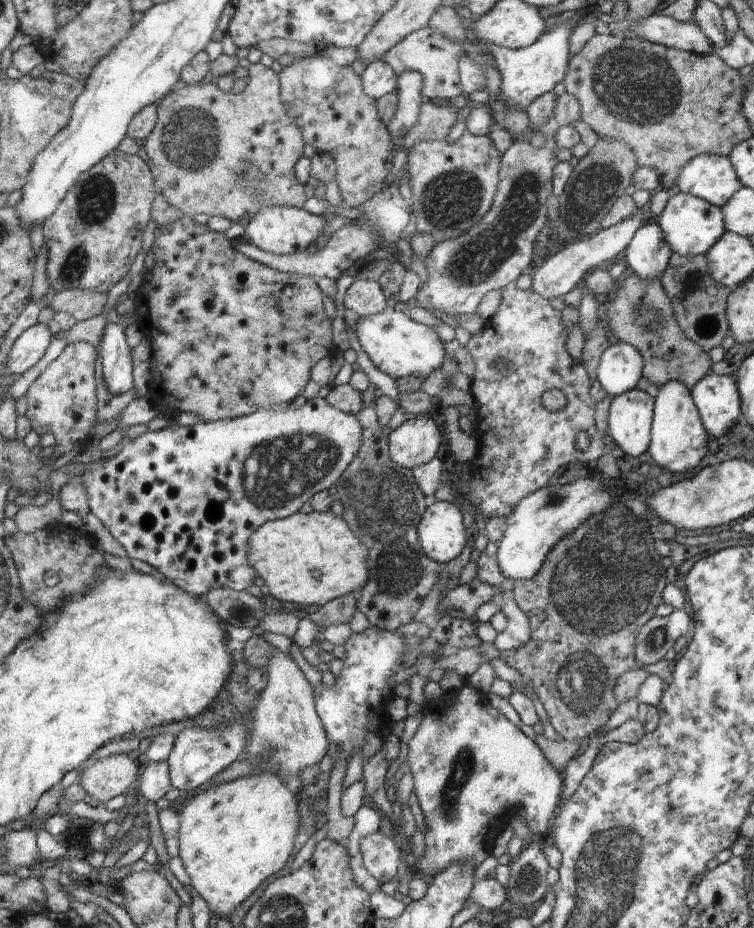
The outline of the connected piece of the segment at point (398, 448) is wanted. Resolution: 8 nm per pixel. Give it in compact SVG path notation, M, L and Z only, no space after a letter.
M424 414L417 415L392 430L387 439L390 458L398 466L412 470L436 457L441 438L435 420Z

